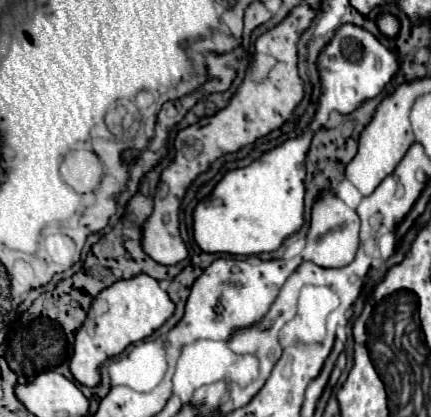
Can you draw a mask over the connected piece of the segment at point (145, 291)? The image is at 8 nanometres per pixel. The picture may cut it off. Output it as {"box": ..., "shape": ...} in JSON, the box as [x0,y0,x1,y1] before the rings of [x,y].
{"box":[69,274,173,386],"shape":[[[137,274],[129,280],[119,280],[109,288],[101,290],[87,312],[85,322],[77,330],[75,336],[75,352],[69,364],[73,378],[85,386],[97,386],[99,366],[111,358],[121,354],[129,344],[139,342],[159,330],[165,320],[173,314],[173,302],[169,294],[159,286],[159,282],[147,274]]]}

